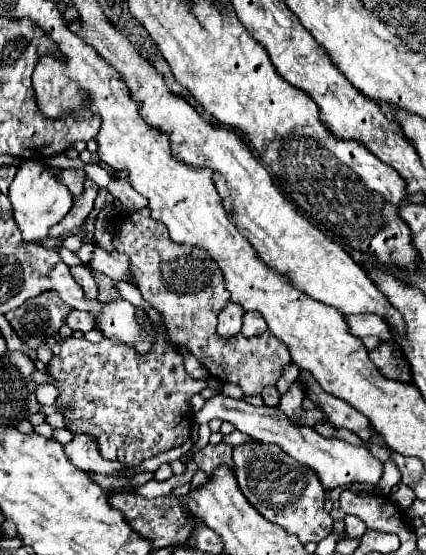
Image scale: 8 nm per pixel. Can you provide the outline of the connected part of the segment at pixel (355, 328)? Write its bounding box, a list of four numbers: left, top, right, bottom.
[344,315,390,341]

